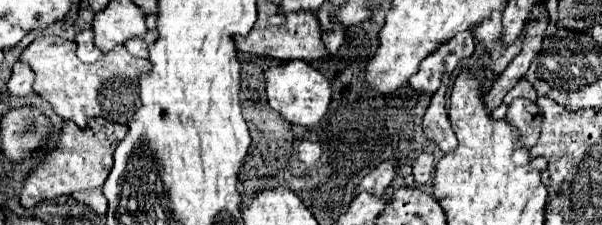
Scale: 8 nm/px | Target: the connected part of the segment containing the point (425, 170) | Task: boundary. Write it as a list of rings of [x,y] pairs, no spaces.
[[[421,154],[413,160],[413,178],[417,184],[427,184],[435,172],[433,154]]]

